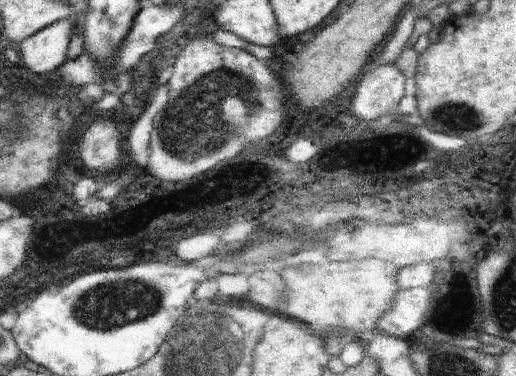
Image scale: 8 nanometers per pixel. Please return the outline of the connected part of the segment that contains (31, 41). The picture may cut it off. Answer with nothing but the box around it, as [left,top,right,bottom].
[16,17,71,74]

